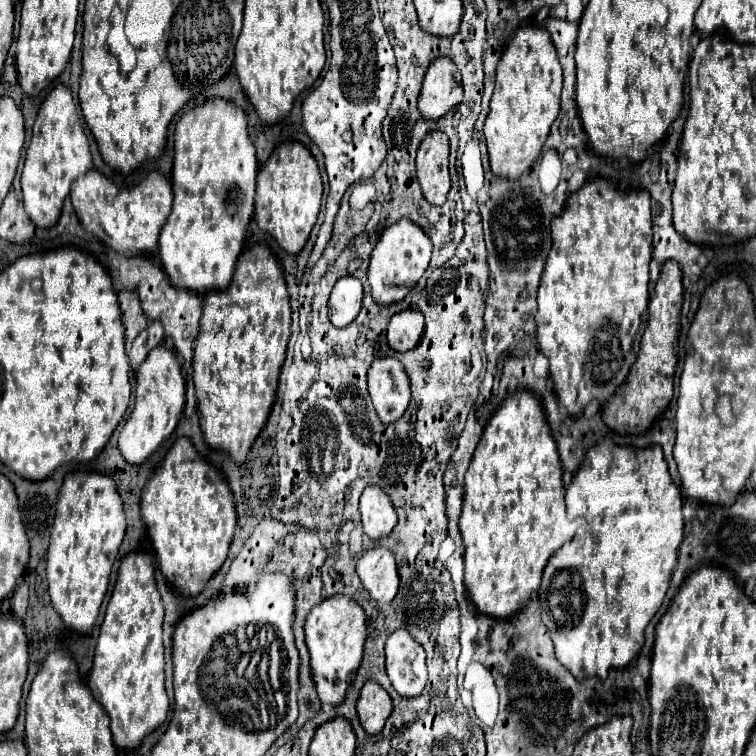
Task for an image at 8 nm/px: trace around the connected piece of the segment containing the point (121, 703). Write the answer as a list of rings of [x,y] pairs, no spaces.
[[[130,552],[120,560],[118,580],[114,584],[104,622],[100,626],[98,644],[94,650],[94,666],[88,676],[88,688],[96,702],[106,710],[110,718],[112,736],[118,748],[138,748],[140,740],[156,730],[168,714],[168,696],[164,686],[164,648],[162,648],[162,620],[164,606],[154,580],[154,560],[146,552]]]

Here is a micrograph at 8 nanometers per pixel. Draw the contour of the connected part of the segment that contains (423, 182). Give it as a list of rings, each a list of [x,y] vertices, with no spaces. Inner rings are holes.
[[[444,132],[428,134],[418,148],[418,156],[416,156],[418,184],[422,188],[424,198],[432,206],[444,204],[450,190],[448,152],[450,148]]]

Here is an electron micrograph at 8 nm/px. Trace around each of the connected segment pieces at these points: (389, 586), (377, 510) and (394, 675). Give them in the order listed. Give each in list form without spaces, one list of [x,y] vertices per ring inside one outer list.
[[[376,548],[364,552],[356,572],[374,602],[390,604],[394,600],[398,592],[398,570],[396,560],[388,550]]]
[[[368,486],[362,492],[360,514],[362,514],[364,534],[370,536],[372,540],[380,540],[392,534],[396,526],[396,512],[392,508],[392,502],[376,486]]]
[[[396,630],[386,642],[386,672],[394,690],[402,698],[418,698],[426,686],[426,654],[424,648]]]

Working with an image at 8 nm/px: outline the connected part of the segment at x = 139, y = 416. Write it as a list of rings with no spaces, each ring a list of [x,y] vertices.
[[[160,344],[160,348],[154,348],[148,354],[148,360],[144,360],[144,364],[140,364],[140,368],[136,370],[134,408],[118,438],[118,448],[130,464],[142,464],[174,432],[184,410],[184,396],[186,386],[176,352]]]

